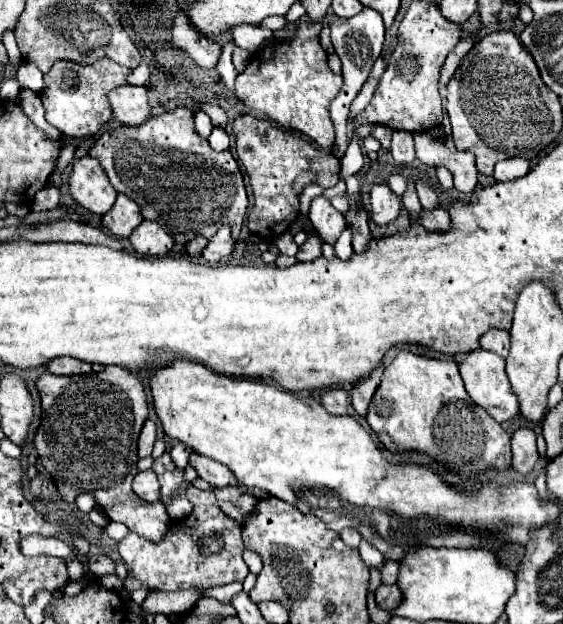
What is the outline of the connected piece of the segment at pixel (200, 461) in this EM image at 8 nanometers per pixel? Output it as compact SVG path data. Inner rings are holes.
M192 452L190 458L188 458L188 464L198 472L198 476L202 480L206 480L208 484L212 484L214 488L222 488L222 486L242 488L238 484L238 480L234 480L234 474L226 466L222 466L220 462L214 462L214 460L206 458L206 456L200 456L200 454Z

